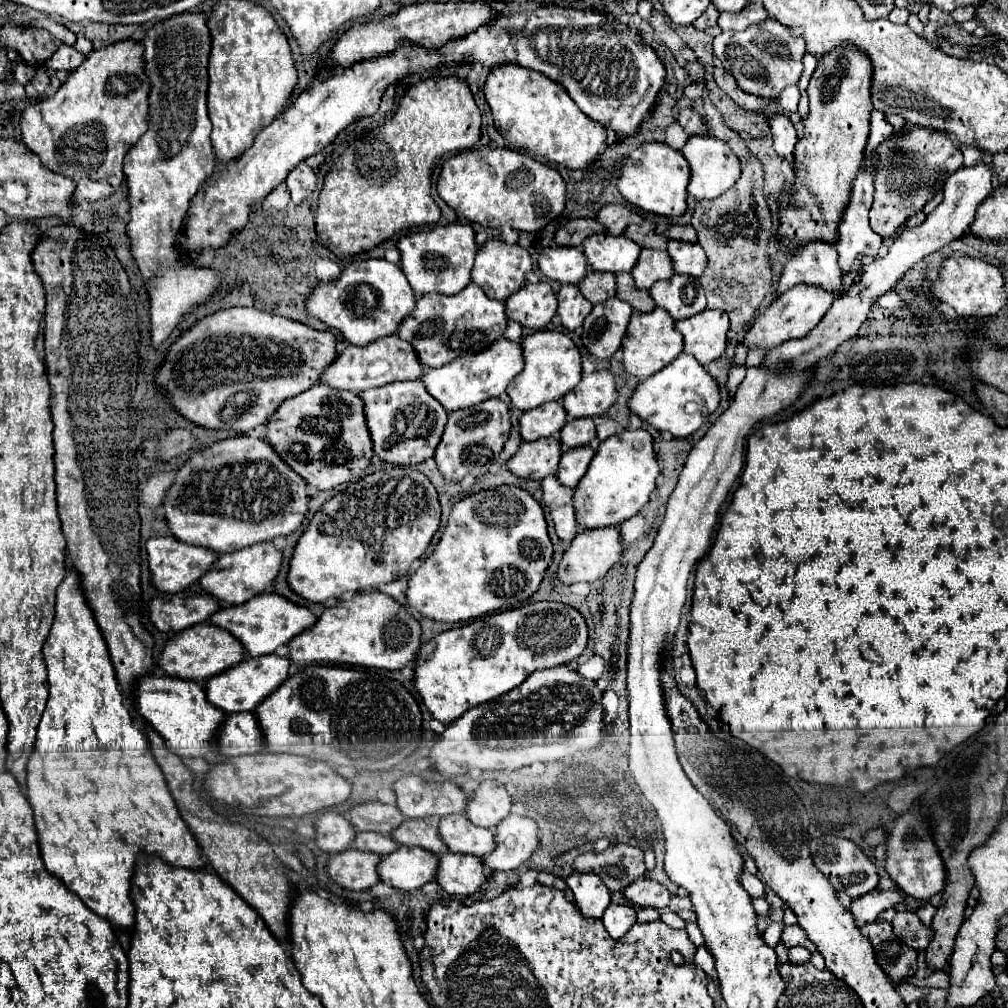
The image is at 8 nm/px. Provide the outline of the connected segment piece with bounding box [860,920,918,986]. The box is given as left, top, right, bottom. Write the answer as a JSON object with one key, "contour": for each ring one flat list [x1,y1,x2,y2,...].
{"contour":[[880,920,872,924,864,924,860,930,864,936,868,936,876,952,876,960,882,966,882,970,888,974,892,984,898,986,900,982,916,974,918,952,912,950,910,946,904,946,904,942,896,938,892,924]]}

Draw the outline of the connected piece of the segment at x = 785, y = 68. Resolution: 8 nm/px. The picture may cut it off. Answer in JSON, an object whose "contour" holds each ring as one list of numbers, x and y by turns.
{"contour":[[772,18,762,24,754,24,744,32,722,32,714,38,714,56,736,78,738,86,748,94,762,98,778,98,786,86,798,82,804,72,804,52,804,38,796,38,792,30]]}

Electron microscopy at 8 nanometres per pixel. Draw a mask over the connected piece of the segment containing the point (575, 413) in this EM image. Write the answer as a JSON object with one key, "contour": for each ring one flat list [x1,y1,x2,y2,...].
{"contour":[[602,368,584,376,580,384,564,396,564,408,570,418,596,418,616,402,616,396,614,374]]}

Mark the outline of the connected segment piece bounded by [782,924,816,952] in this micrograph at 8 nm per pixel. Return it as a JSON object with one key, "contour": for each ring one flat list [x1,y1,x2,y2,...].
{"contour":[[798,924,794,926,786,926,782,930,782,942,786,944,786,948,794,948,794,946,804,946,808,952,816,952,814,944,808,940,806,932,802,932,802,928]]}

